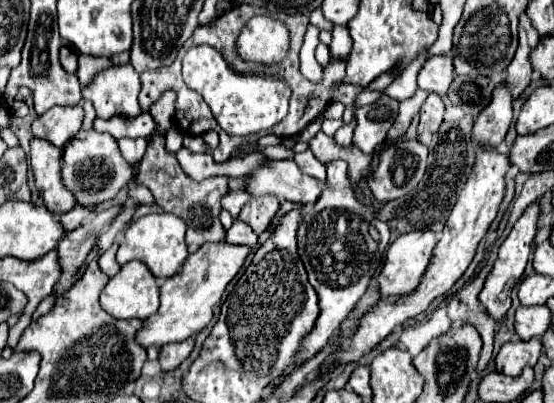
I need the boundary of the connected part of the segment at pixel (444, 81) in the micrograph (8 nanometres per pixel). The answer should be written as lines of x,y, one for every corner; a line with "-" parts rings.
433,57
427,59
423,69
419,71
417,83
419,89
427,93
437,93
439,97
447,99
447,91
455,79
455,69
453,69
453,59
451,57

